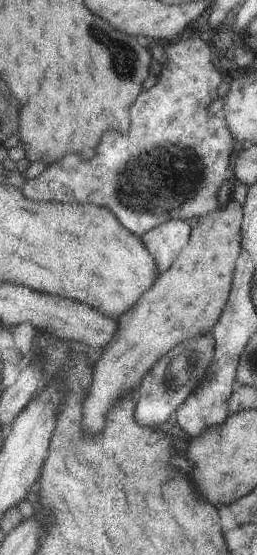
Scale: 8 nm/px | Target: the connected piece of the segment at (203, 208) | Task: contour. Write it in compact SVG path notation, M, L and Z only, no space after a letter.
M193 31L191 37L179 39L171 45L163 45L163 65L157 75L157 83L141 91L129 107L129 131L123 135L109 133L97 145L93 159L79 159L77 155L65 155L65 159L41 171L35 179L27 181L21 187L21 195L33 203L55 203L55 201L75 201L75 203L93 203L111 211L111 215L133 235L143 235L147 229L165 223L165 219L203 219L207 213L217 209L217 191L223 181L229 179L229 155L233 151L233 137L223 119L209 117L207 107L215 99L215 89L221 83L219 69L213 65L213 53L205 33Z

